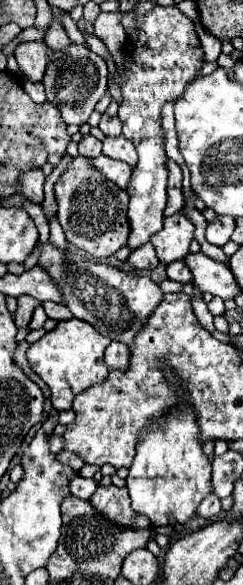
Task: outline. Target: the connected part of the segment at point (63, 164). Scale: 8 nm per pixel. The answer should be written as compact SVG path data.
M64 155L61 158L60 163L53 169L52 173L46 177L44 184L44 194L45 199L41 204L42 210L45 214L47 220L49 220L52 215L55 215L57 212L57 203L54 194L54 183L59 179L60 175L66 170L68 167L68 163L70 163L70 157L68 155Z

